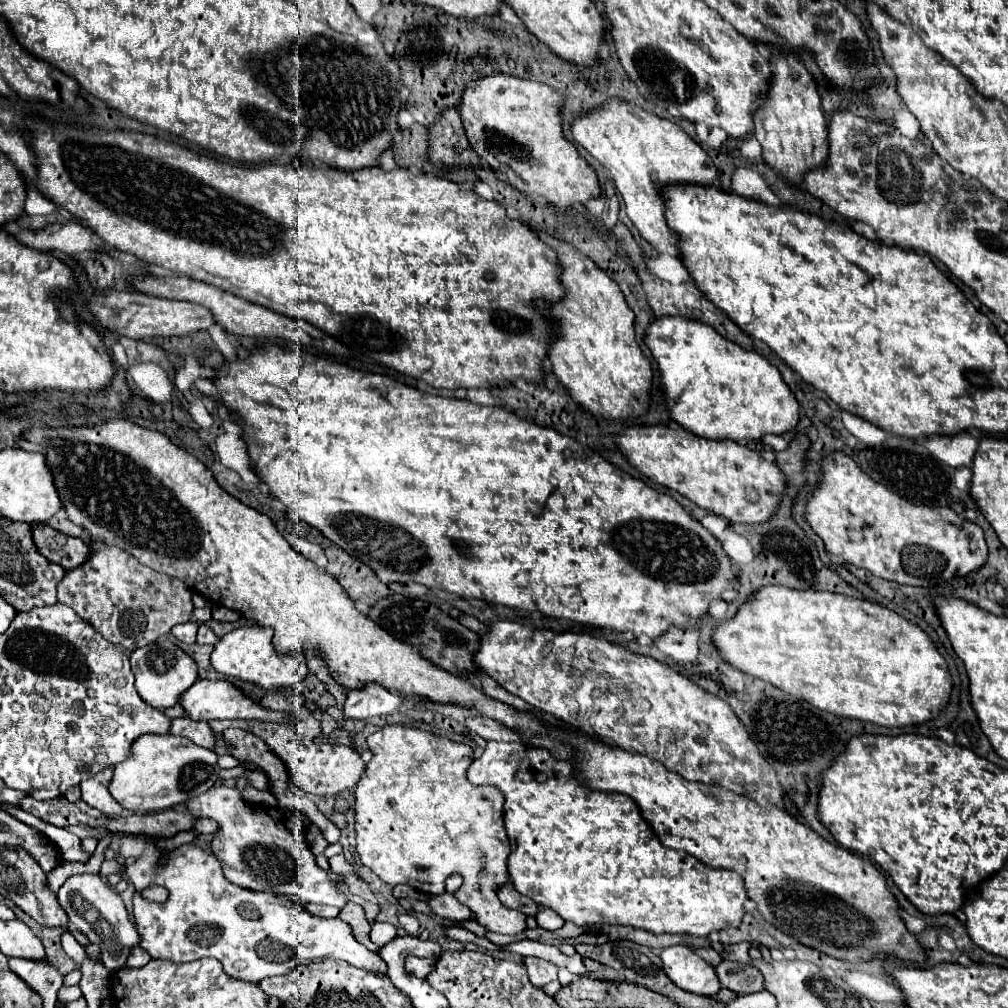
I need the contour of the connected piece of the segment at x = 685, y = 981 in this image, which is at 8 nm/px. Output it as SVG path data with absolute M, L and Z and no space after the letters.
M673 945L661 951L661 961L665 973L681 989L697 995L715 995L721 989L721 981L715 967L695 955L693 949L685 945Z

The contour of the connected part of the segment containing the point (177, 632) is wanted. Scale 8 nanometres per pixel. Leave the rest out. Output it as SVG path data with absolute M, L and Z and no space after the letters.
M189 621L189 623L175 625L175 627L171 629L171 633L173 633L179 641L183 641L183 643L195 643L195 633L197 633L197 627L199 627L199 623Z

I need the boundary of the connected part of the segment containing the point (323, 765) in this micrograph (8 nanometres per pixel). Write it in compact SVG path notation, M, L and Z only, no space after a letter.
M269 693L261 699L263 707L277 707L279 711L291 711L295 715L293 725L275 725L257 720L219 720L207 721L215 733L222 733L228 728L239 728L251 731L253 735L261 737L269 751L273 751L291 773L291 779L303 793L313 795L337 795L341 791L353 789L365 771L365 763L361 755L351 745L321 745L317 737L321 735L321 723L315 719L313 711L307 707L303 695L283 695L283 693Z

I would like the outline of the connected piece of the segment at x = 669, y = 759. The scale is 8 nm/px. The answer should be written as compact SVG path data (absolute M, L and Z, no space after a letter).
M497 621L489 629L489 635L481 637L481 647L475 657L477 665L509 693L521 697L529 705L539 707L587 733L595 733L627 751L647 755L689 781L725 787L737 795L753 799L761 807L783 805L785 787L781 785L777 771L757 751L757 745L733 709L723 699L703 691L687 677L675 673L671 667L651 657L631 653L623 645L591 637L589 633L553 633L519 625L515 621Z

